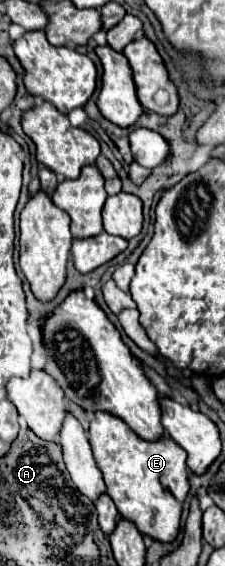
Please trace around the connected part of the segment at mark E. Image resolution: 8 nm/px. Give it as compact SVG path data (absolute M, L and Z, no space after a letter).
M95 412L89 424L89 442L119 516L129 518L141 534L171 542L179 532L181 504L189 492L185 450L167 436L147 442L109 412Z

